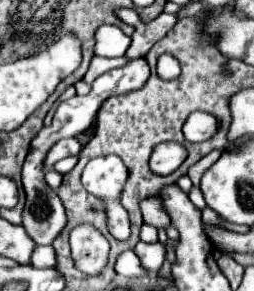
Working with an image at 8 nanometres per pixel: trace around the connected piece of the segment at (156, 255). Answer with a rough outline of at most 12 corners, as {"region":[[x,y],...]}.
{"region":[[139,241],[134,251],[151,275],[166,259],[166,247]]}

